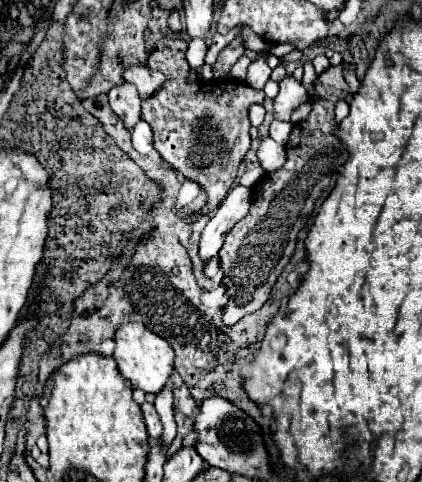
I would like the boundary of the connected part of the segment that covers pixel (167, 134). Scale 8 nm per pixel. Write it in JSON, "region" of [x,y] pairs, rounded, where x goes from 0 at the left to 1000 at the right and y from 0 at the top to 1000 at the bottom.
{"region":[[[389,77],[365,93],[355,122],[351,122],[351,139],[384,147],[393,156],[393,168],[389,168],[389,180],[379,180],[379,189],[370,197],[336,205],[336,247],[351,251],[351,259],[365,272],[365,309],[427,363],[464,376],[479,388],[479,396],[488,400],[488,434],[502,438],[526,421],[526,413],[536,409],[536,400],[550,392],[550,384],[559,376],[559,355],[592,309],[588,222],[597,214],[621,214],[626,193],[597,185],[588,172],[545,168],[545,164],[536,172],[531,168],[445,172],[441,160],[450,151],[450,139],[441,127],[441,98],[445,98],[445,89],[422,77]]]}

